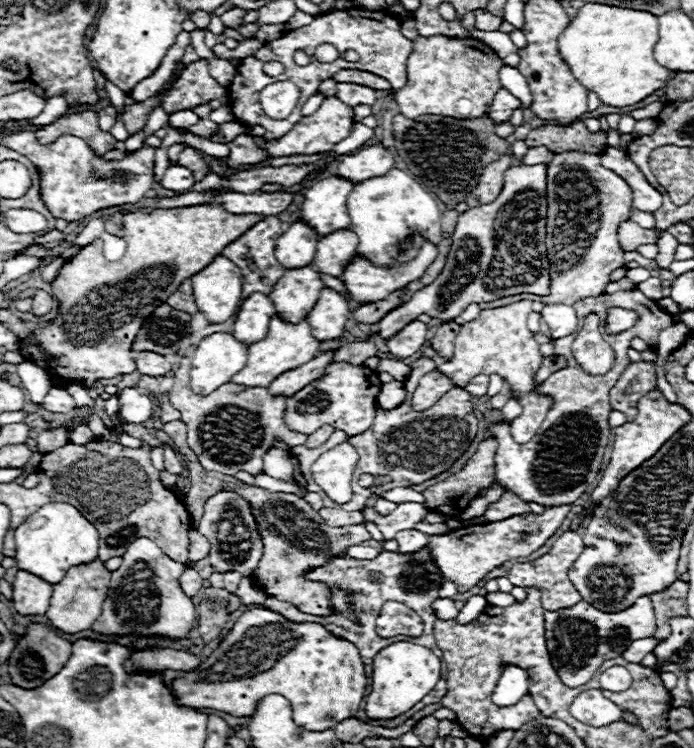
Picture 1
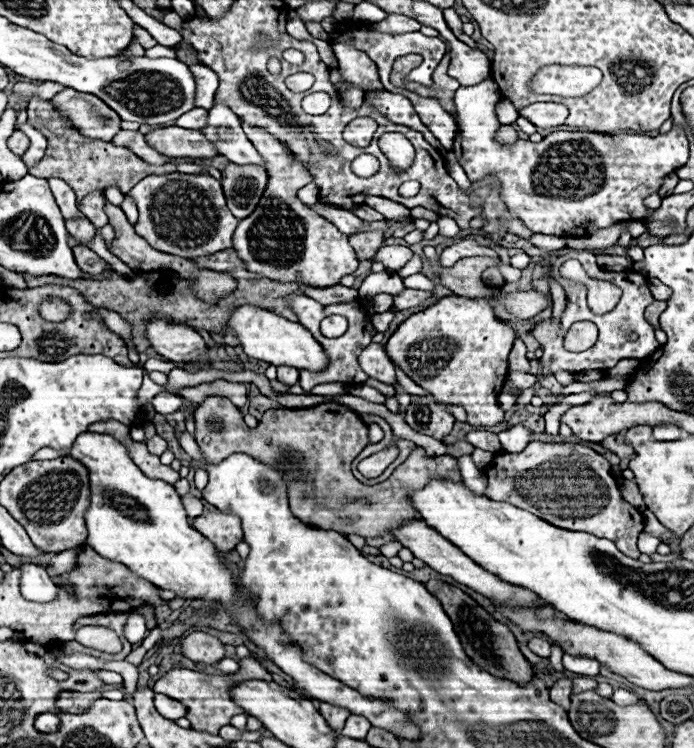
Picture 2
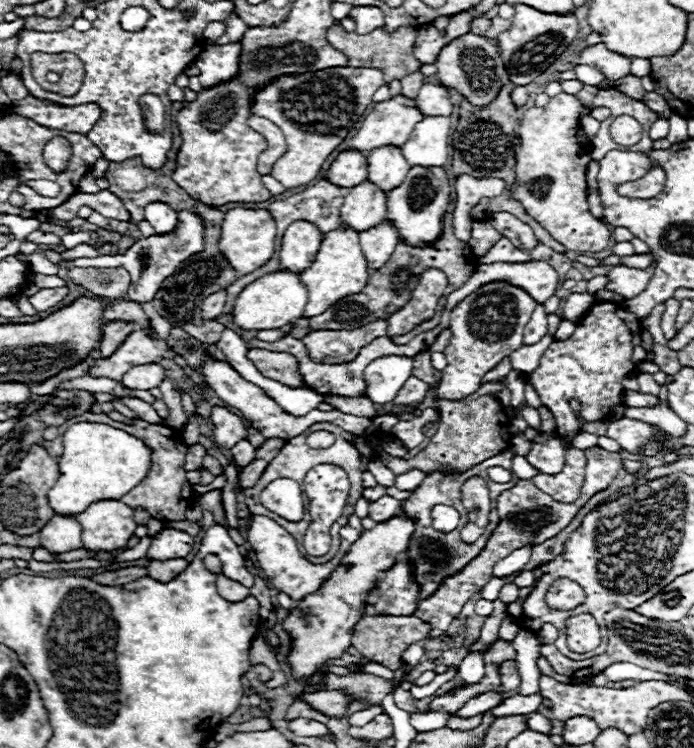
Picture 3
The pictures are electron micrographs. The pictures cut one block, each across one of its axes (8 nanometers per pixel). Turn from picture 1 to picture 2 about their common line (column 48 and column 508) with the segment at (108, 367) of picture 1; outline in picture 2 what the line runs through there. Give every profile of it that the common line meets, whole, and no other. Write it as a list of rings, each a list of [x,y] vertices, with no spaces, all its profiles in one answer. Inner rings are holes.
[[[444,296],[430,304],[422,312],[408,316],[398,330],[386,342],[386,352],[396,366],[400,366],[416,384],[426,388],[440,404],[462,406],[468,414],[468,424],[472,426],[496,426],[504,420],[504,412],[498,406],[498,394],[508,376],[508,354],[514,346],[516,332],[502,320],[494,316],[488,298],[464,298],[464,296]]]

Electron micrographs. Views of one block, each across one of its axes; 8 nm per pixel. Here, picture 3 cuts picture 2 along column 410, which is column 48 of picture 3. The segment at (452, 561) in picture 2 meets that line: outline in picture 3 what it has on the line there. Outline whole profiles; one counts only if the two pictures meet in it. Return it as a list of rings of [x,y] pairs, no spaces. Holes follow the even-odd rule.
[[[56,514],[54,518],[50,518],[44,530],[40,530],[40,548],[54,554],[78,550],[82,548],[80,534],[82,534],[82,528],[76,518],[64,518]]]

